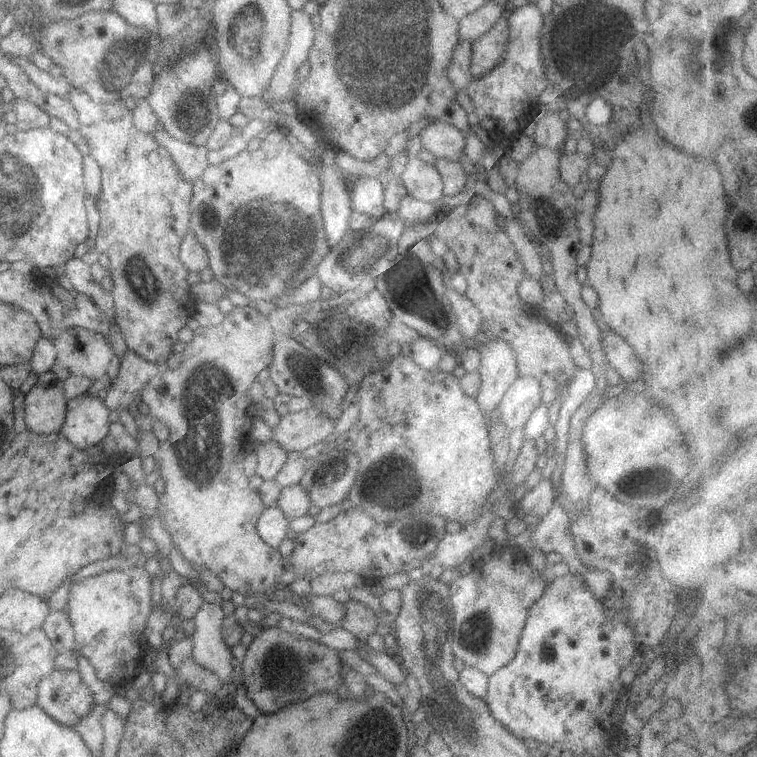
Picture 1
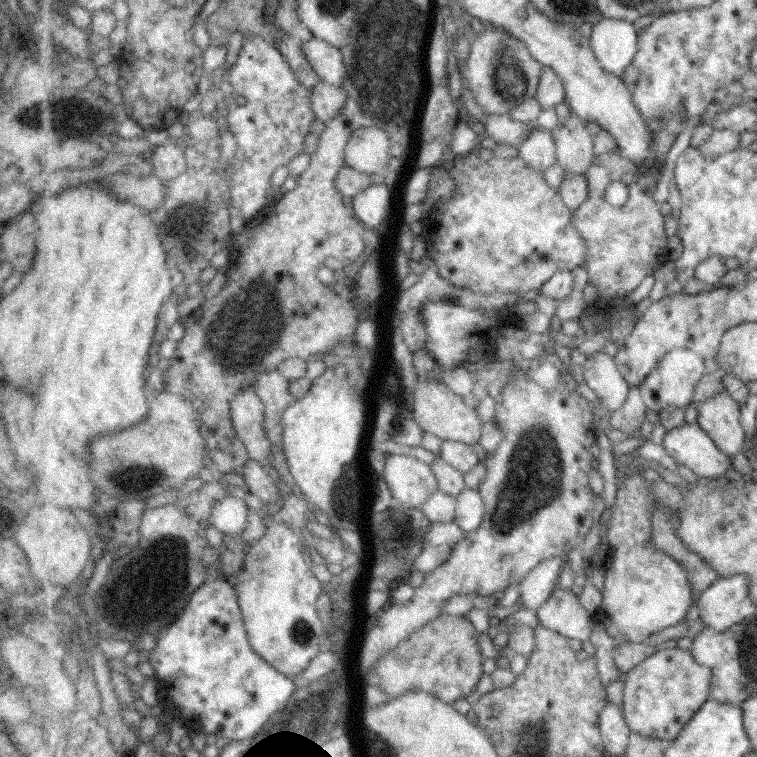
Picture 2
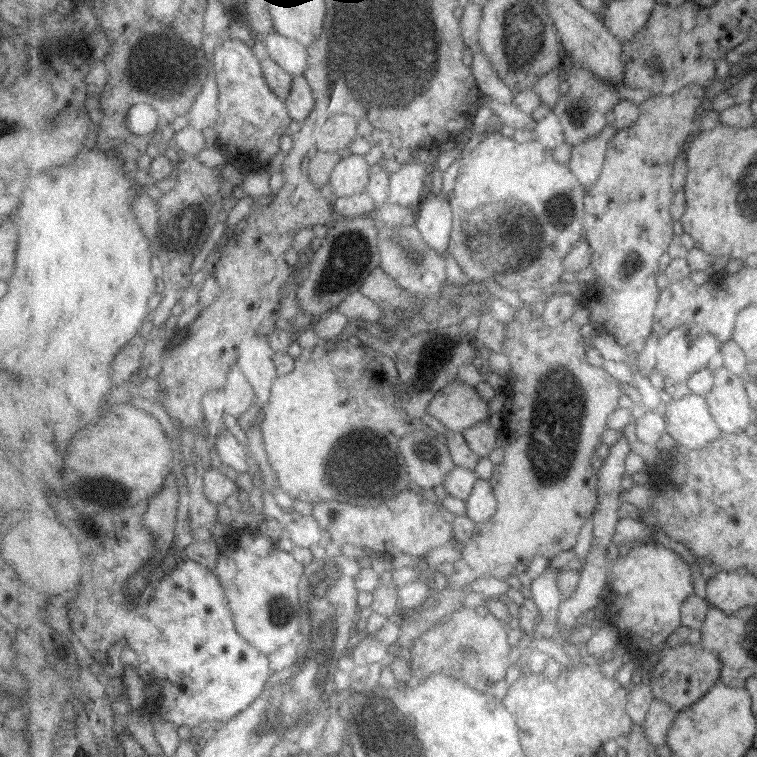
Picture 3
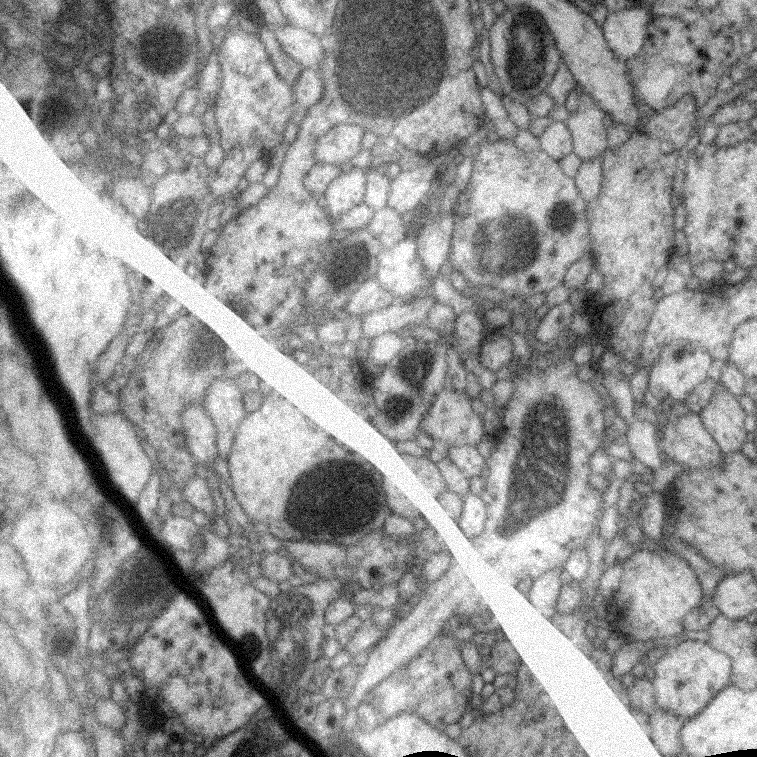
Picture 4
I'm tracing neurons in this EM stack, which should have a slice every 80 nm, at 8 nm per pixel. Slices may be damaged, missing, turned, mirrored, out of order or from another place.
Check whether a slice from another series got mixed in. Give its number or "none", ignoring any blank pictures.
none

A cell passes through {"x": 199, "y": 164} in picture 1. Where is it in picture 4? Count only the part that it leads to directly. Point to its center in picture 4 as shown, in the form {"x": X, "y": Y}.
{"x": 591, "y": 176}

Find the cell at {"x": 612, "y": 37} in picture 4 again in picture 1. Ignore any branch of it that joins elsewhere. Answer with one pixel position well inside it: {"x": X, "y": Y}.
{"x": 132, "y": 6}

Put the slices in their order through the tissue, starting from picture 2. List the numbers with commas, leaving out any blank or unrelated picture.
2, 4, 3, 1

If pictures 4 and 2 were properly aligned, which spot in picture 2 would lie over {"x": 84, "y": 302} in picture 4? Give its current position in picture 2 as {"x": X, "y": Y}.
{"x": 130, "y": 278}

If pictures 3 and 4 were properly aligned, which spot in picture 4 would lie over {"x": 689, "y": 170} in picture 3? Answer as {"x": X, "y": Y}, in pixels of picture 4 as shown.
{"x": 687, "y": 180}

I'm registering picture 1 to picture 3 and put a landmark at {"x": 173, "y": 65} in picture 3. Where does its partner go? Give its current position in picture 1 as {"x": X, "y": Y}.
{"x": 586, "y": 44}

